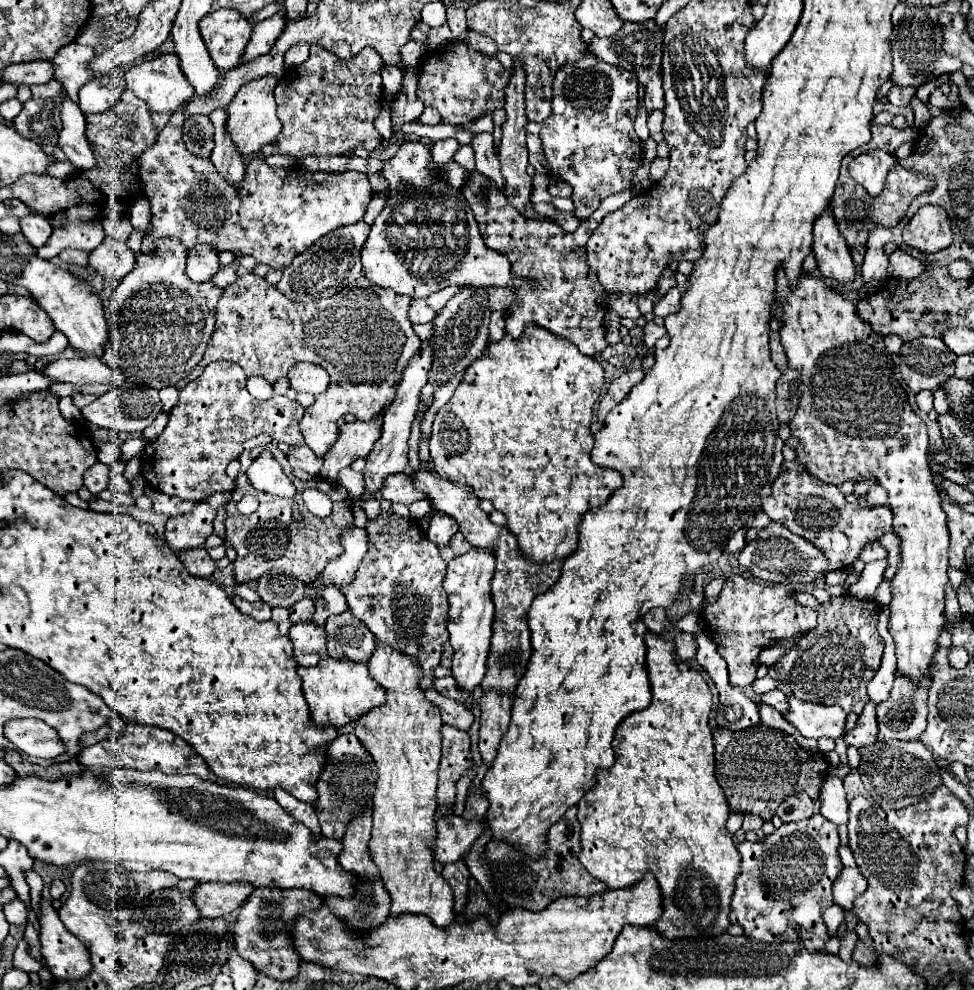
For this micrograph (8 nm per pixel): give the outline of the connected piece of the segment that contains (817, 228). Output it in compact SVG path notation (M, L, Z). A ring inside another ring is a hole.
M826 206L826 210L814 222L812 250L818 260L818 270L822 276L834 278L840 282L854 280L856 266L852 262L846 240L838 230L838 222L834 218L832 206Z

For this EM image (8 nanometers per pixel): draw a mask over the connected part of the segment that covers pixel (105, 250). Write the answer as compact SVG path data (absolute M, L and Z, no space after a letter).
M106 236L102 244L90 252L88 264L92 264L96 272L102 274L108 282L118 284L134 268L136 254L126 242Z

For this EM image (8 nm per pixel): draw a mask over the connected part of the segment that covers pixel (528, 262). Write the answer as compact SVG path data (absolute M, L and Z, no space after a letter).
M474 170L468 176L468 184L464 184L460 192L476 216L484 244L504 254L518 276L536 278L536 284L516 290L518 304L510 306L506 312L506 332L518 338L526 322L536 322L546 330L574 342L580 352L588 356L600 354L608 346L604 338L606 290L596 280L596 274L588 274L586 242L608 212L622 208L632 198L632 190L608 196L608 200L604 200L588 220L580 222L576 232L566 232L552 220L522 216L506 202L502 190L496 188L496 184L492 184L492 192L488 192L488 200L484 200L480 196L480 184L492 184L492 180L488 176L480 176L480 172Z

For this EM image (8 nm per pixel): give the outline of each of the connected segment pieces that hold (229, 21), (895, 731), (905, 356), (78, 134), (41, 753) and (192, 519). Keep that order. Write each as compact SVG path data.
M218 8L200 20L200 34L216 68L230 70L242 64L246 44L252 36L252 24L236 10Z
M896 676L890 698L878 704L878 740L916 740L926 730L926 694L930 682L924 680L920 688L904 676Z
M916 338L904 342L900 372L914 394L920 390L934 390L944 380L952 378L956 354L948 352L940 338Z
M68 98L62 102L62 122L64 130L60 132L60 142L58 146L64 150L68 160L78 168L78 170L92 170L96 166L96 160L92 152L92 146L88 144L86 138L86 118L82 116L78 104L70 102Z
M10 720L4 724L4 736L28 756L56 758L66 752L64 740L60 740L56 730L48 728L42 720Z
M198 502L192 512L186 516L174 516L166 522L164 540L174 552L192 550L206 544L206 538L212 534L212 520L216 510L206 502Z

